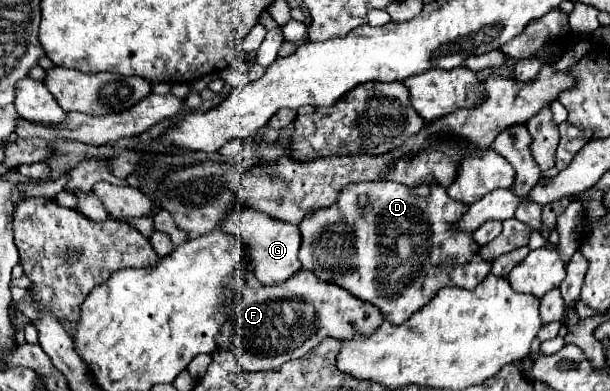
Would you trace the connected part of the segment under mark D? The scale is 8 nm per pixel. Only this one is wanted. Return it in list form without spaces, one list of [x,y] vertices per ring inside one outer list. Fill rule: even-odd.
[[[392,181],[352,183],[344,187],[344,191],[340,191],[332,207],[324,207],[324,211],[316,211],[316,215],[308,215],[308,219],[300,223],[300,263],[302,269],[316,273],[318,279],[336,283],[352,295],[358,295],[360,299],[376,305],[386,321],[390,321],[392,325],[400,325],[404,323],[404,319],[408,319],[408,315],[424,307],[438,289],[448,285],[474,289],[490,273],[494,259],[480,257],[480,245],[472,239],[472,233],[456,229],[458,219],[462,219],[462,215],[466,213],[468,205],[450,199],[444,187],[410,189]],[[360,195],[366,195],[366,205],[360,205]],[[404,241],[408,241],[410,245],[402,245]]]

